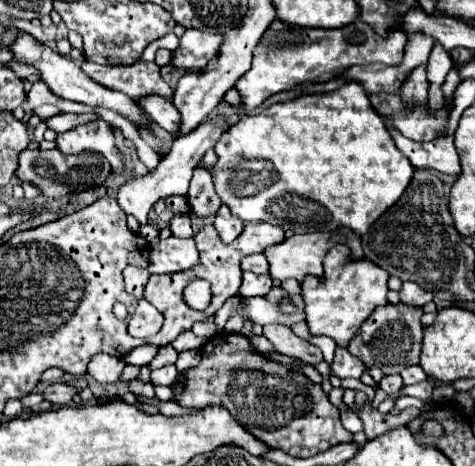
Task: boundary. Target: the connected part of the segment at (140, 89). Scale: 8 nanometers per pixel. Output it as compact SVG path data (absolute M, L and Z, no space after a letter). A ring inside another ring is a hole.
M84 61L82 71L98 81L100 85L106 85L114 91L126 93L130 97L144 97L150 93L158 93L162 97L172 99L172 89L160 75L160 67L156 63L134 63L130 67L126 65L98 65L92 61Z

